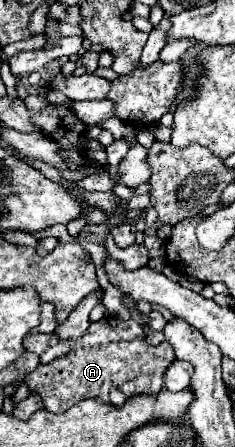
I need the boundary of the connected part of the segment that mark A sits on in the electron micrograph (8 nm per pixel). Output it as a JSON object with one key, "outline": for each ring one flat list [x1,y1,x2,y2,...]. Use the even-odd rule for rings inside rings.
{"outline":[[106,316,100,322,92,322,88,332,76,340,76,344,68,350,68,354,52,360,50,364,40,364,32,374,26,376,26,386,30,392,36,392,44,400,44,408,50,412,66,412,74,404,86,398,100,398,104,404,110,404,110,390,118,388,126,398,138,396,138,394,156,394,162,390,164,384,164,372,168,364,174,362,174,348,168,342,162,342,158,346,150,346,144,340,144,330,136,320,120,320,116,316]]}

